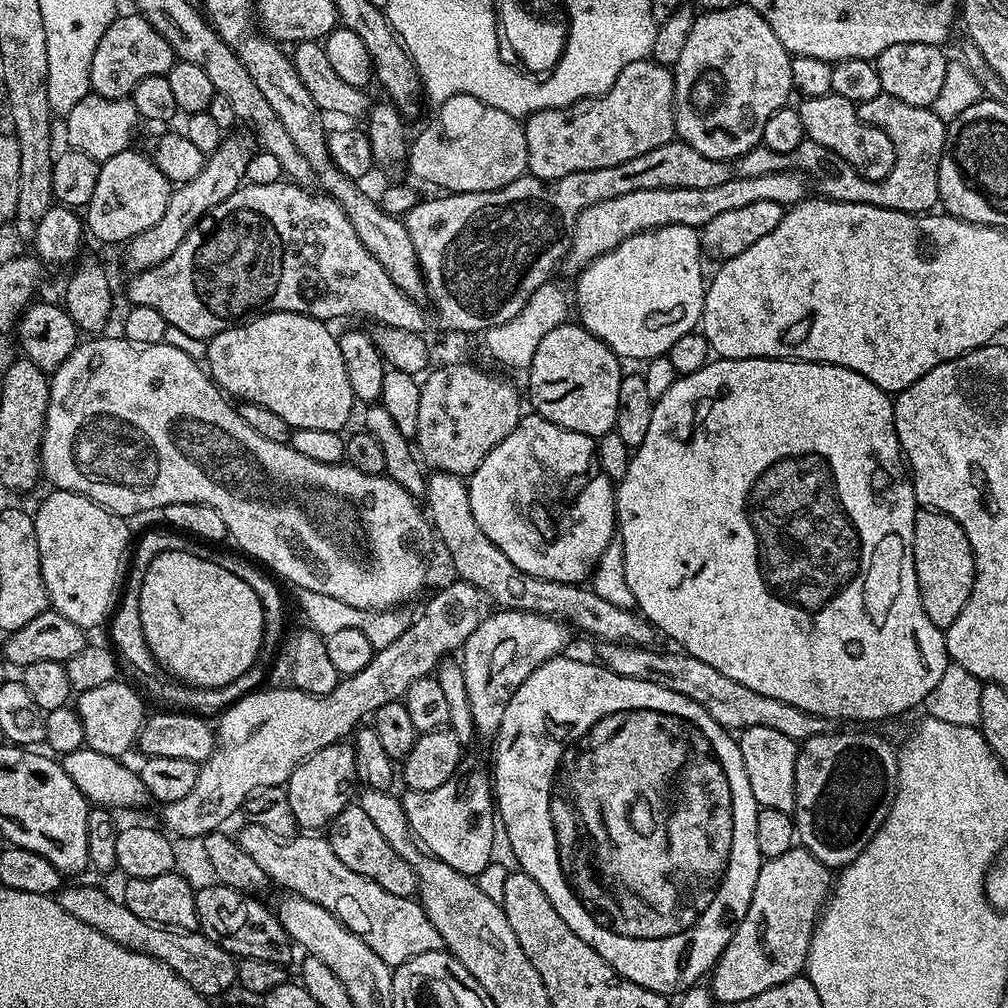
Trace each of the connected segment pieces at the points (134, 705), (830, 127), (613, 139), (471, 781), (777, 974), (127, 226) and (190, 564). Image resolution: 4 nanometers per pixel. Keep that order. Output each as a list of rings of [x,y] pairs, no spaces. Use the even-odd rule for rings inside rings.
[[[120,678],[106,682],[106,686],[79,693],[75,697],[74,707],[82,718],[82,734],[86,747],[98,750],[98,754],[127,757],[127,752],[134,748],[140,738],[146,719],[144,704],[146,705],[145,697],[131,683]]]
[[[810,96],[799,101],[798,111],[807,139],[826,146],[838,158],[849,163],[852,170],[861,180],[881,180],[894,170],[894,142],[880,128],[862,122],[857,105],[841,96]]]
[[[655,60],[630,62],[614,78],[614,86],[604,96],[595,96],[574,102],[565,108],[547,108],[532,113],[523,121],[526,144],[529,147],[528,172],[539,180],[566,178],[566,174],[578,174],[586,170],[602,170],[606,166],[618,166],[638,158],[638,154],[650,154],[658,146],[669,144],[676,136],[674,122],[674,78],[673,69]]]
[[[461,767],[442,786],[429,792],[405,791],[404,813],[412,835],[446,866],[454,866],[464,876],[479,876],[493,859],[492,843],[498,836],[498,809],[494,803],[494,784],[480,768]]]
[[[794,846],[786,854],[761,863],[750,910],[746,910],[743,920],[732,931],[726,950],[722,950],[710,973],[710,991],[717,1005],[754,998],[754,994],[762,994],[770,986],[782,986],[782,982],[790,982],[790,978],[805,971],[812,931],[833,884],[829,868],[802,846]]]
[[[134,150],[115,154],[107,163],[101,163],[94,198],[90,198],[86,209],[86,228],[91,239],[93,236],[104,244],[123,245],[150,230],[166,213],[166,202],[170,202],[173,191],[172,181],[158,170],[151,155],[144,153],[143,156]]]
[[[170,550],[158,554],[158,558],[154,558],[150,566],[146,566],[146,574],[142,578],[142,590],[138,598],[138,614],[142,618],[142,634],[146,638],[146,646],[150,646],[152,657],[159,662],[161,669],[169,677],[175,678],[181,684],[191,684],[193,688],[221,688],[234,682],[234,678],[242,678],[242,674],[246,674],[246,670],[250,670],[250,666],[254,666],[257,658],[260,657],[260,647],[264,641],[262,602],[258,602],[258,594],[254,594],[254,590],[250,590],[250,586],[246,586],[246,582],[242,582],[238,574],[230,574],[227,563],[220,561],[219,564],[216,560],[207,560],[206,557],[199,556],[198,552]]]

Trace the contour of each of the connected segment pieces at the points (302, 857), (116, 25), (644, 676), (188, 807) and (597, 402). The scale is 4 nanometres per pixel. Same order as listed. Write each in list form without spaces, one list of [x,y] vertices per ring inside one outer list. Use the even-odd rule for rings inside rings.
[[[245,823],[244,829],[238,832],[242,850],[254,858],[261,870],[266,870],[269,881],[273,885],[284,888],[285,893],[301,896],[310,902],[318,902],[334,918],[338,918],[354,934],[364,938],[366,946],[382,958],[390,966],[405,964],[410,958],[427,952],[438,952],[444,948],[442,934],[434,930],[434,922],[426,918],[426,910],[419,899],[411,896],[390,894],[390,890],[382,890],[378,882],[370,882],[362,878],[362,874],[354,874],[350,866],[342,866],[338,854],[320,834],[297,834],[291,840],[280,840],[270,830],[262,830],[262,826]]]
[[[139,14],[132,16],[117,15],[112,25],[102,34],[102,42],[94,50],[94,58],[90,66],[90,82],[92,92],[102,98],[122,99],[131,97],[132,91],[147,76],[162,76],[169,72],[174,63],[172,47],[146,22]]]
[[[601,643],[599,647],[599,659],[614,674],[654,682],[658,686],[666,686],[666,690],[674,690],[674,694],[690,698],[690,702],[702,706],[718,726],[733,734],[739,734],[750,726],[770,726],[770,730],[778,730],[778,734],[786,734],[786,738],[803,742],[826,731],[826,721],[821,716],[798,710],[788,702],[778,702],[778,698],[766,698],[766,694],[758,694],[758,690],[750,690],[750,686],[742,686],[742,682],[726,678],[726,674],[714,670],[714,666],[706,666],[702,658],[694,658],[689,652],[655,652],[655,647],[638,644]]]
[[[459,578],[453,581],[453,584],[438,589],[429,598],[428,605],[421,610],[420,616],[418,612],[406,634],[402,634],[402,638],[390,642],[390,646],[373,651],[370,666],[366,666],[366,670],[358,670],[358,674],[343,677],[340,684],[334,686],[334,690],[330,690],[330,694],[315,696],[291,686],[265,687],[263,690],[248,693],[237,704],[231,704],[229,708],[219,713],[220,725],[217,723],[214,728],[216,747],[213,748],[210,758],[199,765],[200,773],[190,794],[186,794],[186,798],[178,798],[178,802],[163,805],[165,824],[163,827],[176,838],[206,837],[211,832],[223,829],[224,823],[235,812],[239,813],[243,809],[252,793],[259,788],[278,788],[287,785],[290,774],[294,774],[294,770],[301,762],[318,754],[318,750],[351,737],[356,729],[361,727],[363,720],[360,719],[363,716],[371,717],[386,703],[399,701],[406,694],[406,690],[410,690],[410,686],[418,682],[418,678],[433,675],[437,664],[451,657],[455,653],[452,652],[455,648],[456,651],[463,649],[470,634],[474,634],[474,630],[478,630],[480,623],[490,614],[490,601],[482,590],[470,586]]]
[[[565,322],[557,326],[554,330],[550,330],[550,334],[546,334],[546,338],[542,338],[542,342],[538,342],[538,350],[534,350],[534,358],[532,364],[526,369],[528,376],[528,392],[526,388],[526,396],[532,399],[535,415],[541,416],[543,420],[548,420],[552,424],[558,425],[559,428],[565,428],[567,432],[577,432],[583,436],[591,436],[599,438],[613,431],[616,426],[616,415],[618,414],[618,386],[622,379],[622,371],[620,372],[620,364],[622,365],[621,357],[609,350],[606,342],[602,342],[594,334],[590,334],[590,330],[586,330],[583,324],[579,322]]]

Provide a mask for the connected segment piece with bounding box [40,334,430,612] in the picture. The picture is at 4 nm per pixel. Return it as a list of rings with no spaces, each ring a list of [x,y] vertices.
[[[100,334],[95,338],[88,338],[85,342],[77,343],[76,349],[70,354],[70,358],[66,358],[66,362],[62,362],[62,366],[58,366],[58,370],[51,373],[48,389],[50,390],[50,402],[46,410],[46,422],[44,423],[44,433],[42,434],[42,442],[40,443],[40,471],[45,481],[52,483],[53,489],[61,492],[79,492],[82,496],[89,496],[96,504],[109,508],[116,516],[125,518],[133,518],[139,512],[152,512],[162,510],[166,506],[170,506],[174,502],[194,502],[195,504],[205,504],[206,506],[214,506],[214,510],[218,510],[218,514],[222,514],[222,522],[226,522],[226,530],[230,537],[231,543],[236,543],[241,553],[245,557],[251,558],[257,565],[263,566],[269,573],[275,574],[281,581],[289,580],[292,584],[297,584],[297,589],[309,592],[310,590],[318,590],[318,594],[330,594],[334,598],[342,598],[342,602],[346,602],[346,606],[358,606],[358,610],[374,610],[375,612],[384,612],[388,608],[407,605],[407,600],[412,600],[424,588],[424,579],[428,576],[428,568],[424,565],[424,539],[427,538],[428,532],[430,536],[430,524],[426,519],[426,512],[423,507],[418,505],[417,497],[414,497],[406,491],[401,484],[394,482],[386,474],[375,476],[374,474],[366,474],[362,470],[352,467],[347,462],[339,464],[327,464],[326,462],[314,462],[311,458],[305,458],[304,455],[298,454],[298,450],[294,450],[291,443],[270,442],[270,438],[262,438],[262,434],[258,434],[254,430],[250,430],[250,426],[246,426],[246,422],[242,422],[239,411],[235,407],[231,408],[229,397],[216,387],[215,382],[207,371],[194,358],[190,358],[190,354],[182,354],[182,350],[174,350],[174,346],[169,344],[131,344],[129,340],[121,338],[119,335],[108,336],[109,334]]]

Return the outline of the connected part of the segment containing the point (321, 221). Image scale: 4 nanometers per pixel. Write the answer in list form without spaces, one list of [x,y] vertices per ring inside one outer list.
[[[283,179],[273,184],[245,183],[237,192],[230,194],[230,198],[226,198],[221,204],[214,205],[186,234],[185,240],[178,246],[174,254],[171,254],[170,258],[166,258],[160,265],[154,265],[153,268],[137,271],[132,276],[134,278],[128,284],[129,301],[127,303],[132,306],[151,306],[153,310],[158,310],[158,314],[162,314],[162,318],[166,318],[168,327],[177,328],[186,334],[191,334],[193,338],[207,341],[218,335],[222,330],[243,324],[246,320],[254,320],[257,316],[264,316],[268,312],[297,312],[325,322],[332,321],[332,318],[352,316],[355,312],[361,312],[362,315],[377,320],[375,322],[377,325],[386,328],[401,328],[407,332],[423,333],[425,331],[424,312],[416,305],[419,303],[413,297],[399,292],[394,286],[394,282],[390,282],[390,276],[386,274],[381,264],[362,245],[362,240],[358,238],[357,231],[354,230],[349,216],[342,210],[340,203],[326,195],[308,191],[312,190],[295,182],[285,182]]]

